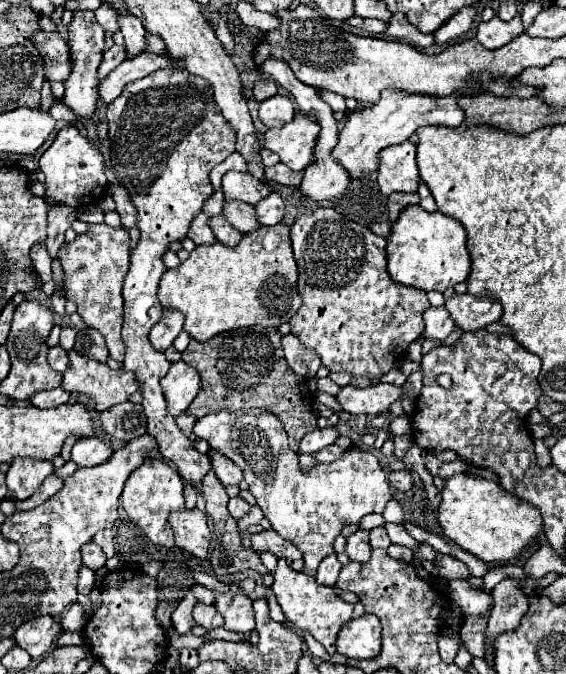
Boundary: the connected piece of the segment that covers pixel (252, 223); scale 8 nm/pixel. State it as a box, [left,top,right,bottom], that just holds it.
[222,201,258,233]

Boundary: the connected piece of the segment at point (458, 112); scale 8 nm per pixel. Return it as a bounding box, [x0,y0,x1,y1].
[334,89,474,179]

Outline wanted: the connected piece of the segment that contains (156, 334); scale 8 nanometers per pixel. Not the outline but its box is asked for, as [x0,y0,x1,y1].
[150,309,184,351]

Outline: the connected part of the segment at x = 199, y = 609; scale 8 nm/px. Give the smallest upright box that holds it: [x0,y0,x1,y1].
[194,603,224,629]

